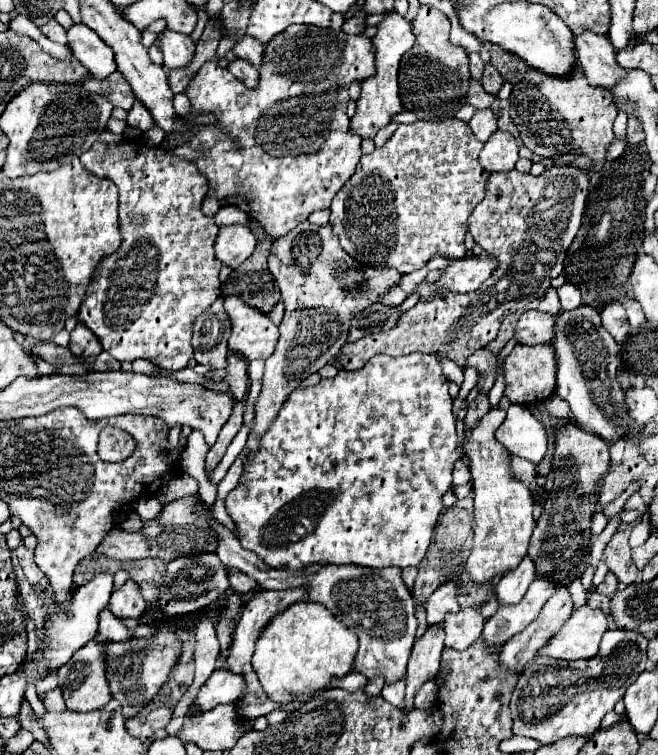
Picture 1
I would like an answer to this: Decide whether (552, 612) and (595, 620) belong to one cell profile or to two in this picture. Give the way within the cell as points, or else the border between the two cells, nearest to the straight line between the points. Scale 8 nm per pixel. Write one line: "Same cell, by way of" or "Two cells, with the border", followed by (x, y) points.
Two cells, with the border (538, 656), (538, 650), (546, 645), (546, 642), (563, 626), (563, 623), (570, 617), (572, 612)

